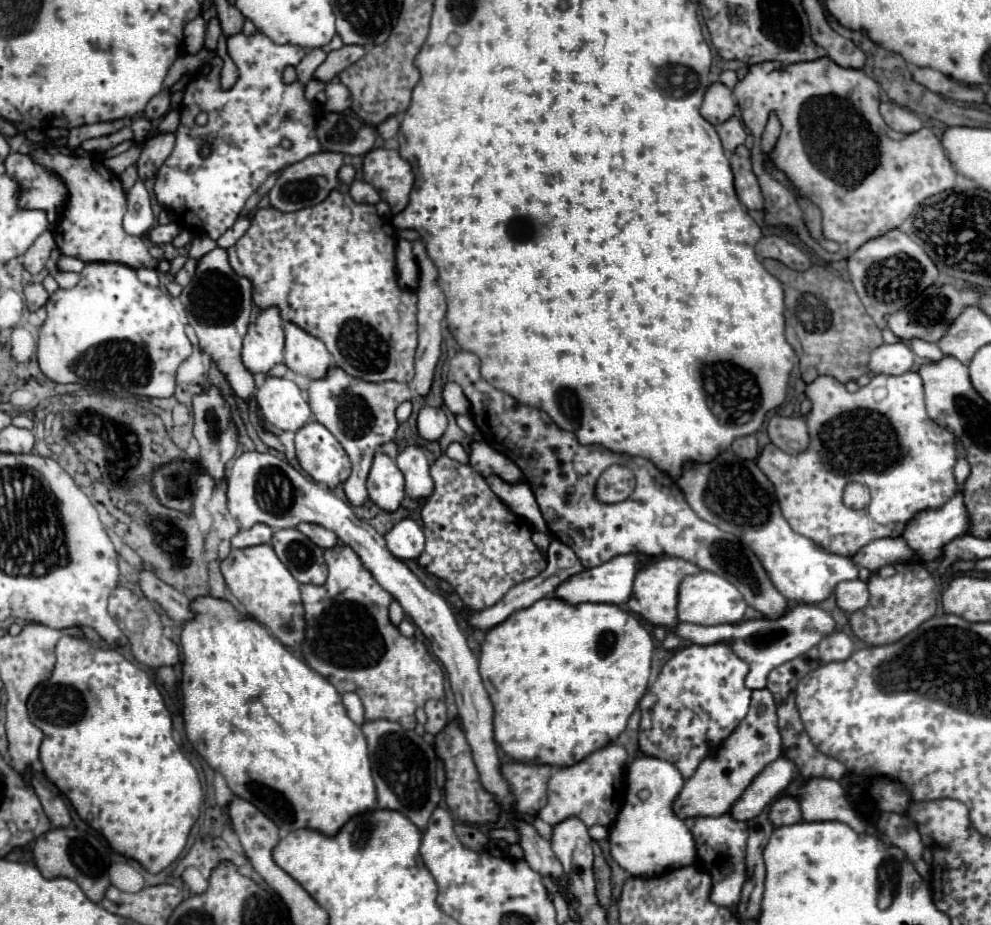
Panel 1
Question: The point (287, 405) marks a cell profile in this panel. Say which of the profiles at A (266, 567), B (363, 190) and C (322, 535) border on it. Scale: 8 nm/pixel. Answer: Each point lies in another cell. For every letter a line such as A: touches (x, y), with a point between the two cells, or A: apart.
A: apart
B: apart
C: apart

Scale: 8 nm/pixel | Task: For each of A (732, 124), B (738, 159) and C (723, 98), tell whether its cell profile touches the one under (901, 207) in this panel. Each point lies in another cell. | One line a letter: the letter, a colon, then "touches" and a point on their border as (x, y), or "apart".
A: touches (743, 125)
B: touches (758, 185)
C: touches (735, 100)

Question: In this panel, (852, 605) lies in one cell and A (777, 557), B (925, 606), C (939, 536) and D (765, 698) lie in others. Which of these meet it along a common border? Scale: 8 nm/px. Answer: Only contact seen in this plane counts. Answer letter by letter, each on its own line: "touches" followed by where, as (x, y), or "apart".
A: touches (843, 580)
B: touches (867, 601)
C: apart
D: apart

